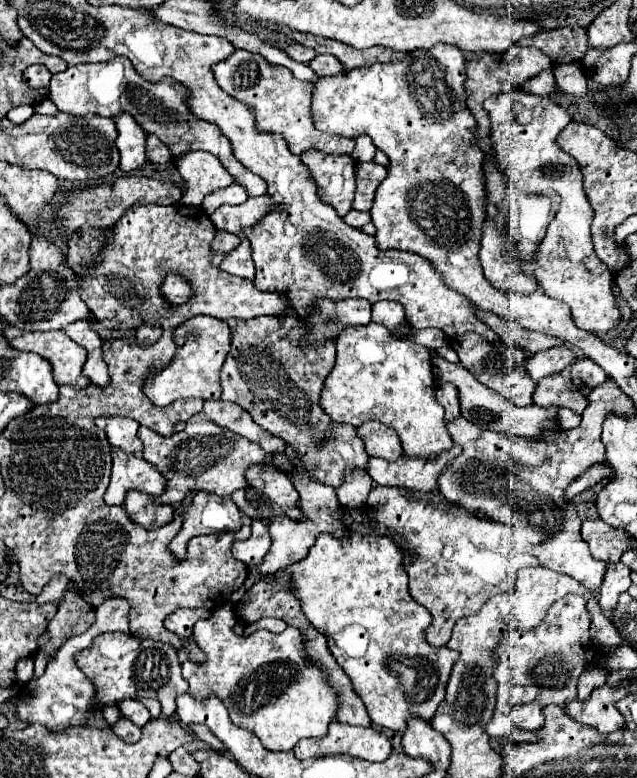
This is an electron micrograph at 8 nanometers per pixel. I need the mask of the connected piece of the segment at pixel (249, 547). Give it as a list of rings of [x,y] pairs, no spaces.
[[[253,519],[251,537],[247,541],[237,541],[233,545],[233,557],[243,561],[247,567],[255,567],[261,563],[269,547],[271,547],[271,535],[267,531],[267,523],[261,519]]]

